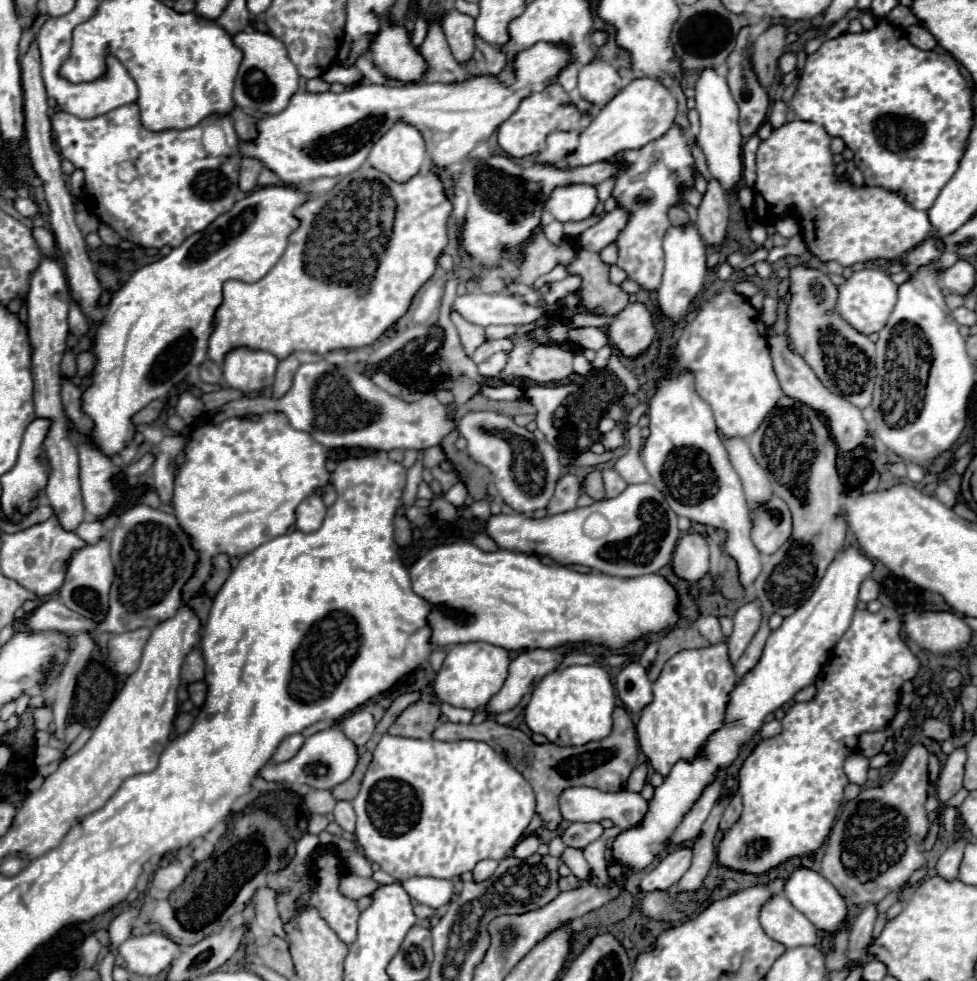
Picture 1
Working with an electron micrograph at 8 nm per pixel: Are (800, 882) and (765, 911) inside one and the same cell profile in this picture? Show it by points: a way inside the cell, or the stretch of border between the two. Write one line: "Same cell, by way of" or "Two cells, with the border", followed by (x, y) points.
Two cells, with the border (782, 892), (792, 903), (792, 906), (802, 912), (821, 933)

